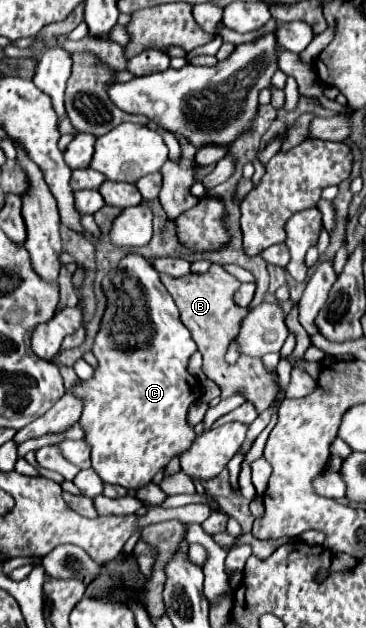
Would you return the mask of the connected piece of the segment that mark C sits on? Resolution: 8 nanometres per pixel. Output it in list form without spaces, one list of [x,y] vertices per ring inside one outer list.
[[[126,255],[118,263],[118,273],[108,273],[104,277],[102,291],[108,301],[92,345],[98,367],[90,379],[78,379],[70,393],[84,403],[80,425],[84,429],[84,441],[92,447],[92,469],[104,483],[132,489],[148,485],[170,459],[186,453],[196,441],[196,431],[188,423],[188,409],[200,399],[198,381],[188,373],[188,359],[196,353],[196,343],[182,325],[178,307],[162,285],[160,275],[144,257]]]

